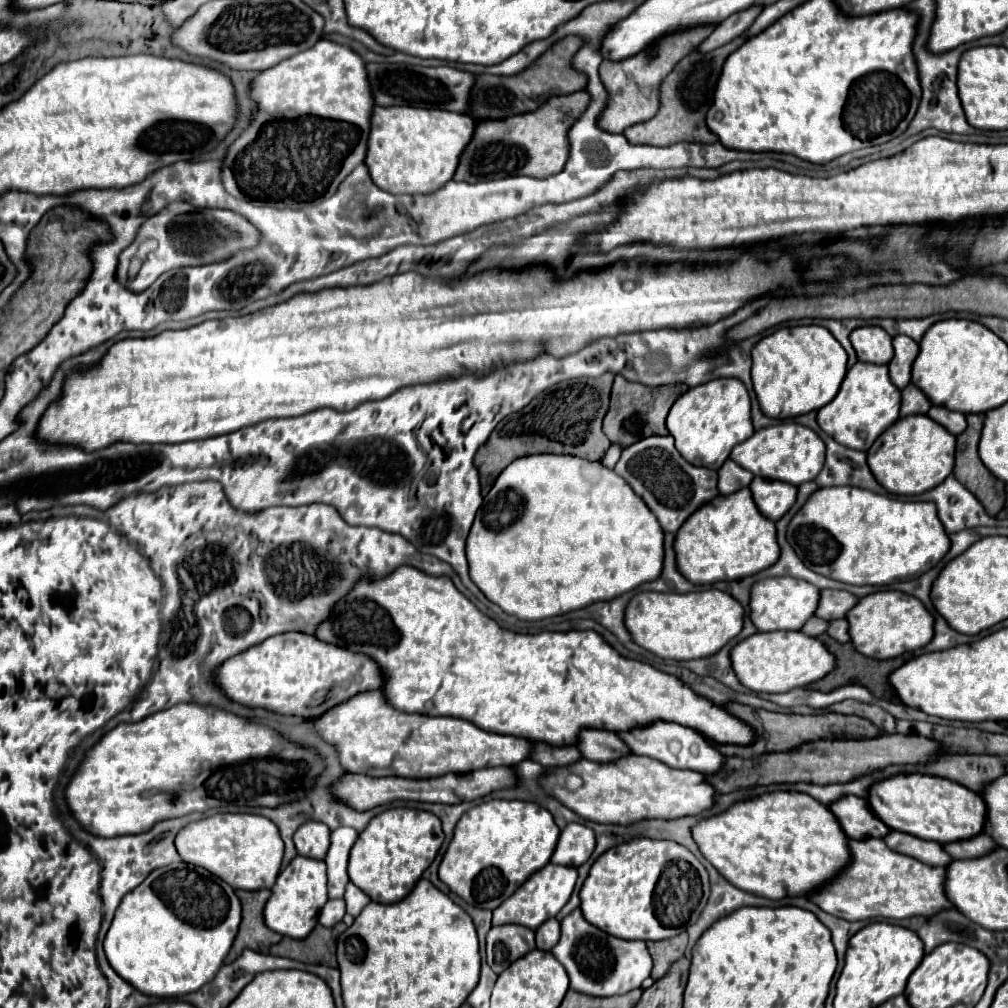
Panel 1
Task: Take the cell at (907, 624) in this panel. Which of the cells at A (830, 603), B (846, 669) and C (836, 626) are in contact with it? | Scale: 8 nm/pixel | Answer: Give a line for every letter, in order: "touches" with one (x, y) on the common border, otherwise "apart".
A: touches (851, 607)
B: touches (875, 658)
C: touches (848, 629)

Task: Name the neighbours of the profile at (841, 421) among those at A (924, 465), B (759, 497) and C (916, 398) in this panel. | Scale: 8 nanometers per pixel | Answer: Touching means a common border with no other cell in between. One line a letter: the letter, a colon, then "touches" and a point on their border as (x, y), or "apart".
A: touches (882, 433)
B: apart
C: touches (899, 403)

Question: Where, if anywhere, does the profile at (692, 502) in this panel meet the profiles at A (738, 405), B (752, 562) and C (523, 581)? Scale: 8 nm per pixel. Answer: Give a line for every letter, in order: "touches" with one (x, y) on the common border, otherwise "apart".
A: touches (687, 459)
B: touches (695, 510)
C: touches (641, 499)

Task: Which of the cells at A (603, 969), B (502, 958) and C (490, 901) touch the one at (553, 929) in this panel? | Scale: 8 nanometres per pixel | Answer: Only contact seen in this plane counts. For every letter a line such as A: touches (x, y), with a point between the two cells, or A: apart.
A: touches (560, 935)
B: touches (534, 940)
C: apart

